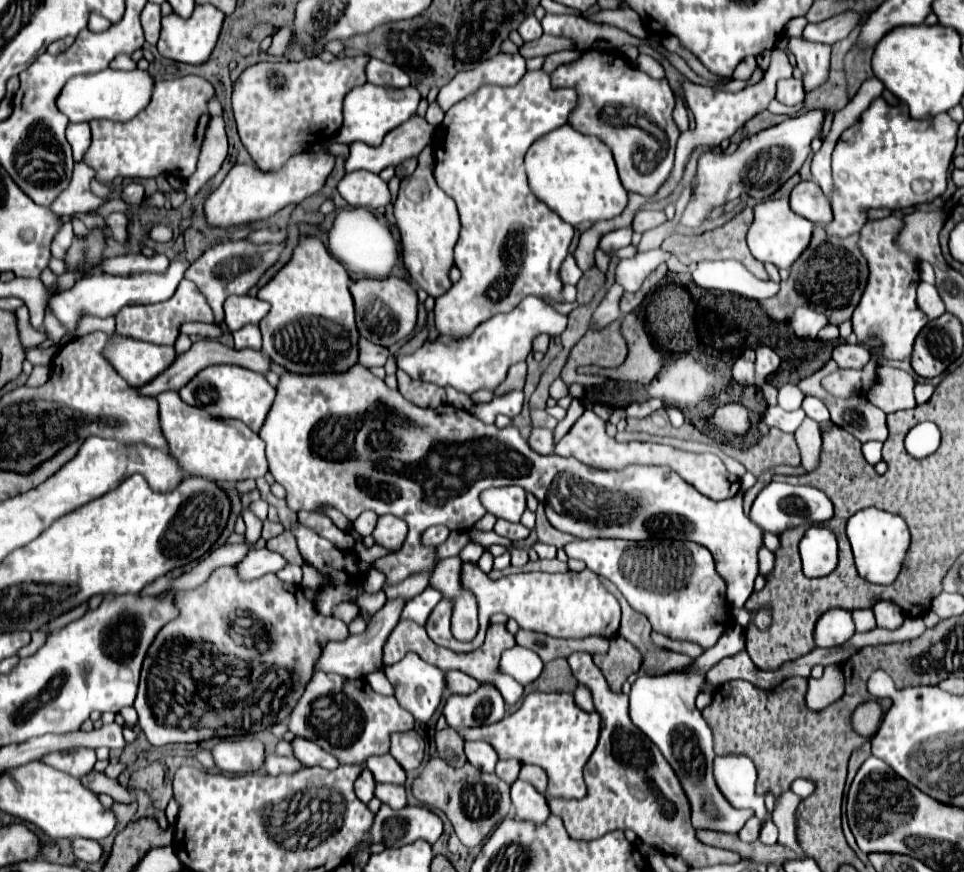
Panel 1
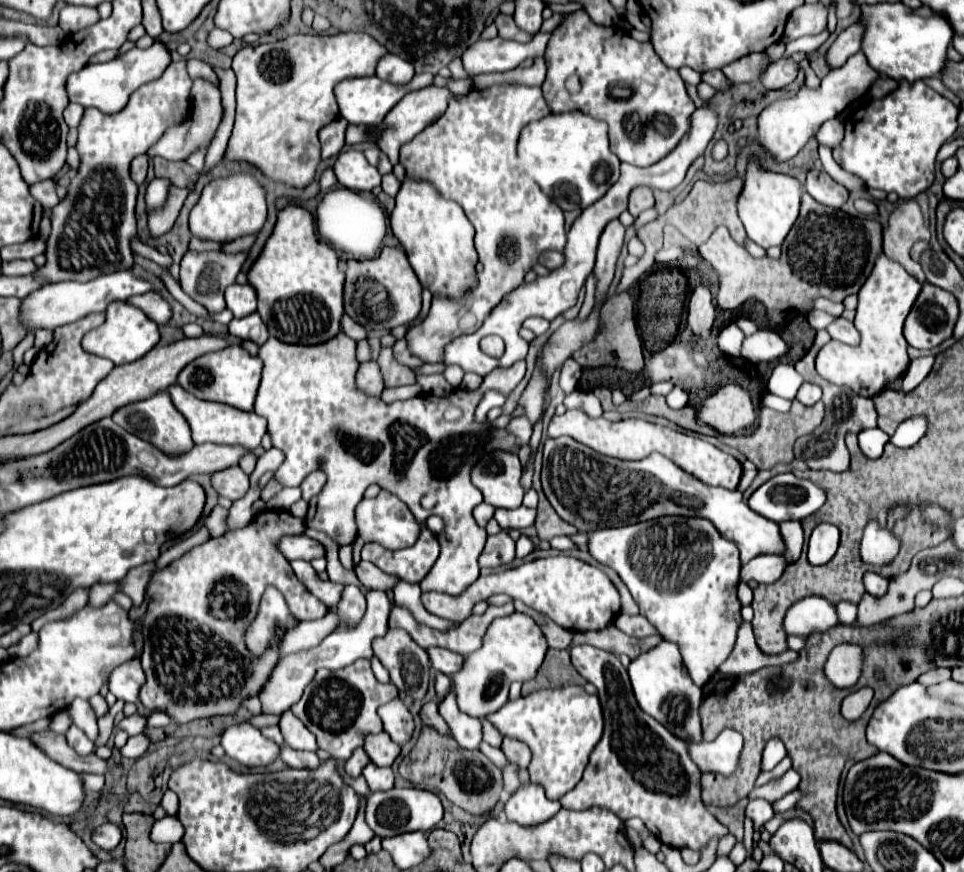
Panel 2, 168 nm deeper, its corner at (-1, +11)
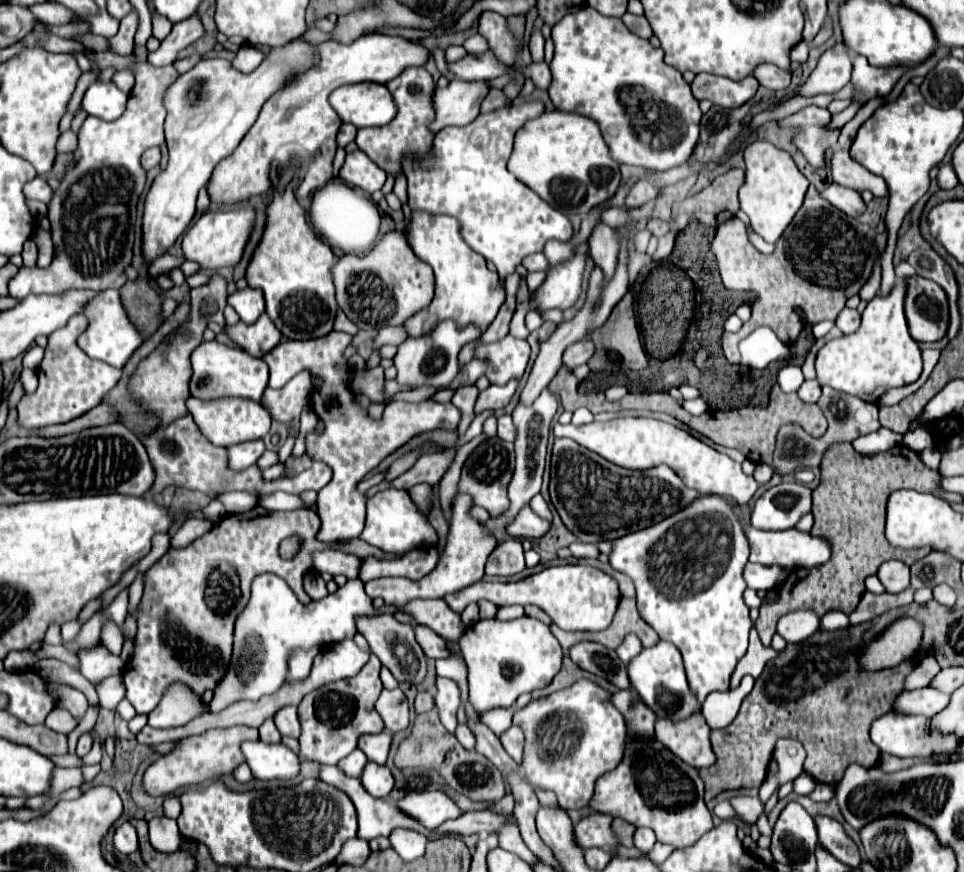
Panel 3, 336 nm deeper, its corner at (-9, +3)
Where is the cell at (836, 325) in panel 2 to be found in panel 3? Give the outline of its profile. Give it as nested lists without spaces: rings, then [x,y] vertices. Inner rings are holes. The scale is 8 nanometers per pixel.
[[[843,308],[843,312],[839,314],[837,318],[837,328],[843,332],[843,334],[853,334],[859,330],[859,324],[861,324],[861,316],[857,310],[849,310],[849,308]]]

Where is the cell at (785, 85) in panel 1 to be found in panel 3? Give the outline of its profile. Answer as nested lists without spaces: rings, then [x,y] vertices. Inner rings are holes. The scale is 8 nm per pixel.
[[[775,64],[757,66],[753,76],[759,80],[761,86],[765,86],[769,90],[785,90],[791,84],[791,72],[775,68]]]

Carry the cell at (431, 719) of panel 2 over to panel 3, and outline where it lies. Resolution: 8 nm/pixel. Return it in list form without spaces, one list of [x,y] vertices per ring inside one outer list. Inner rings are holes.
[[[429,692],[417,694],[417,698],[415,698],[415,712],[417,712],[417,714],[431,712],[433,708],[435,708],[435,700],[433,700],[433,696],[431,696]]]

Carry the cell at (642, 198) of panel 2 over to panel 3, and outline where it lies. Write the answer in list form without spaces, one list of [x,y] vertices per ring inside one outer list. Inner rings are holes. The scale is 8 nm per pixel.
[[[637,182],[631,188],[631,194],[627,196],[627,208],[641,208],[643,204],[655,200],[659,196],[659,190],[651,182]]]

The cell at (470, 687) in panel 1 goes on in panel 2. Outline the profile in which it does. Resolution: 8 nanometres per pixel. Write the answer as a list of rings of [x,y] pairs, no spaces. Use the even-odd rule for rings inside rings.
[[[431,646],[431,650],[427,650],[427,654],[429,654],[429,660],[431,660],[433,668],[439,670],[439,672],[445,672],[447,676],[457,672],[463,664],[463,656],[451,652],[451,650],[445,650],[445,648]]]

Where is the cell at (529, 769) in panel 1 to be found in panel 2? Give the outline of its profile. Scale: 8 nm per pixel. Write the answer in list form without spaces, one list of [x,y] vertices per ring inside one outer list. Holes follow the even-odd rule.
[[[503,738],[501,750],[505,752],[505,756],[519,768],[527,768],[529,760],[531,760],[531,750],[525,742],[519,742],[515,738]]]

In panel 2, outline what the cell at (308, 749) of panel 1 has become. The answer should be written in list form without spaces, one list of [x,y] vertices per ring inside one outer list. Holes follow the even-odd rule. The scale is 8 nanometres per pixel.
[[[283,712],[283,716],[279,716],[279,728],[281,734],[285,738],[285,744],[289,744],[295,750],[317,750],[317,742],[315,736],[305,728],[305,724],[291,712]]]

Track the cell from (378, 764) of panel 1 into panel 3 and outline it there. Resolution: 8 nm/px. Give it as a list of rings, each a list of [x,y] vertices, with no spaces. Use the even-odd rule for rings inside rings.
[[[379,732],[379,734],[365,734],[363,738],[359,738],[357,746],[365,752],[365,756],[371,762],[377,762],[383,766],[383,764],[387,764],[391,742],[393,742],[391,732]]]

